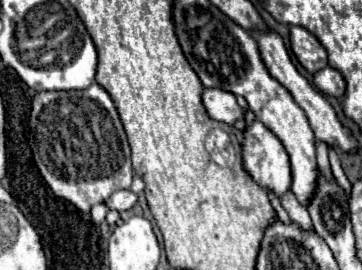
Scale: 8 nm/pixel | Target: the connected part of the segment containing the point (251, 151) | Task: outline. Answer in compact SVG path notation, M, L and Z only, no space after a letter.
M256 120L246 132L242 142L244 168L250 176L268 190L282 196L292 184L292 166L284 144L278 136Z

